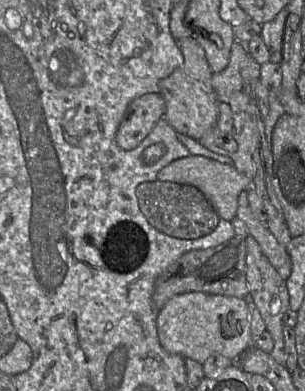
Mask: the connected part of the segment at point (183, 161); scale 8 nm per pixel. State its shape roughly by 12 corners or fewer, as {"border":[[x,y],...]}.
{"border":[[192,154],[157,179],[194,186],[218,216],[236,218],[252,179],[233,165]]}

